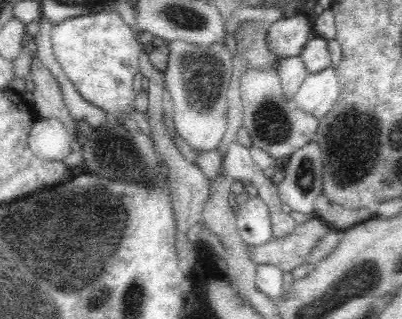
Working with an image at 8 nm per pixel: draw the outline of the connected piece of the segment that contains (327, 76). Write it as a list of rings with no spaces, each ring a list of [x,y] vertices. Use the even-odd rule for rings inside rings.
[[[330,65],[318,73],[309,73],[300,84],[294,101],[300,109],[320,119],[336,103],[340,88],[337,73]]]

